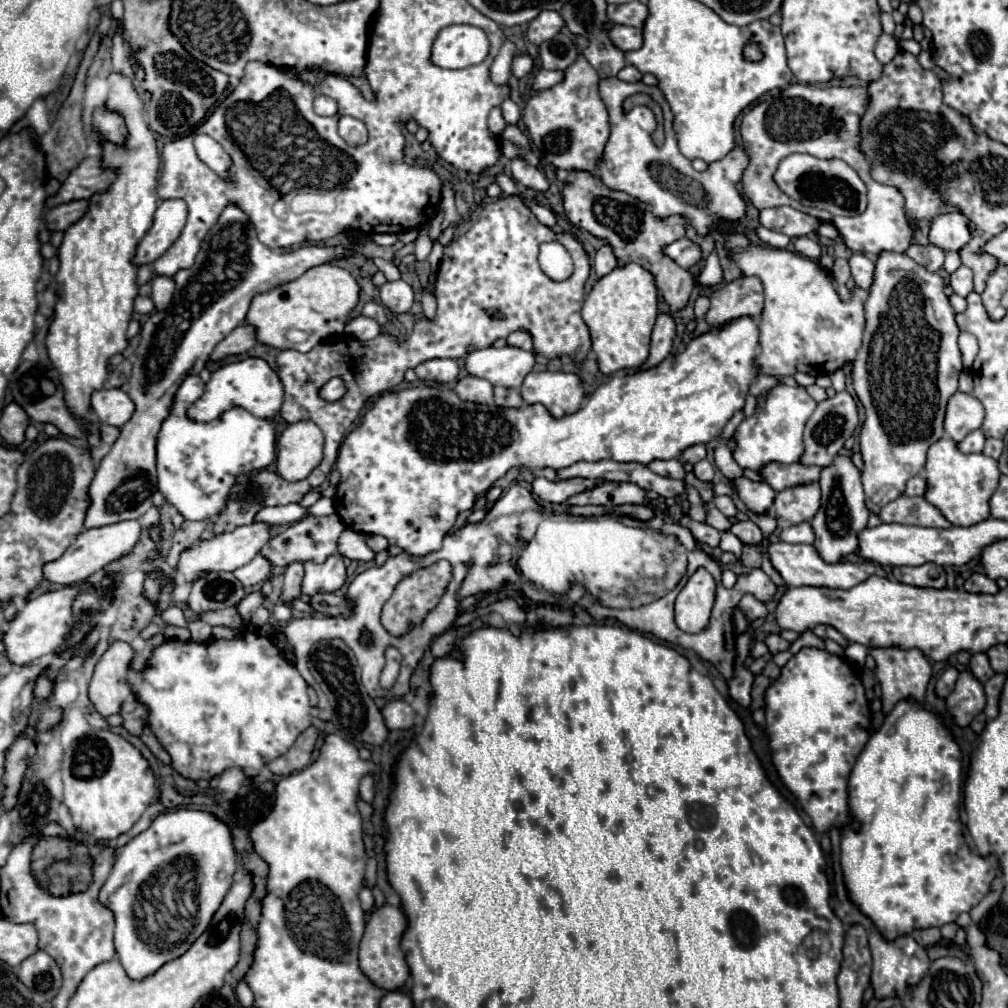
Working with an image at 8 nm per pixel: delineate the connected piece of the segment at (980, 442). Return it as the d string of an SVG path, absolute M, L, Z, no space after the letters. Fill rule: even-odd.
M972 431L964 441L958 443L958 447L960 447L962 453L980 453L980 451L984 449L984 443L986 443L984 433L980 433L980 431Z

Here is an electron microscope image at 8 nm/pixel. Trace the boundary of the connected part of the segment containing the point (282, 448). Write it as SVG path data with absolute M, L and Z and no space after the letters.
M312 421L290 423L276 441L276 469L286 481L306 479L322 461L324 435Z

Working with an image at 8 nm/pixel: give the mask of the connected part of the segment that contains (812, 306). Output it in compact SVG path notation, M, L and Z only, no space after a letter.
M736 229L718 233L724 235L722 245L742 275L762 281L764 309L759 324L760 355L756 357L760 373L774 377L808 373L820 377L856 359L860 337L864 335L864 301L868 291L856 287L850 303L844 303L834 287L834 277L818 261L794 251L756 245Z

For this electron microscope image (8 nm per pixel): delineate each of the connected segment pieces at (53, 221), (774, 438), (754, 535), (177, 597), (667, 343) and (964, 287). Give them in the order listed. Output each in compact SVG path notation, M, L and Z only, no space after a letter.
M84 199L58 205L58 207L50 209L50 211L46 211L44 223L46 223L46 227L50 231L66 231L68 225L78 221L86 213L86 207L88 207L88 201L84 201Z
M776 385L758 399L756 411L736 427L732 441L736 443L734 459L742 469L760 471L768 463L796 463L804 455L804 425L814 413L816 401L806 393L804 387Z
M736 521L732 533L746 545L758 545L762 541L762 531L752 521Z
M193 583L177 585L171 593L171 601L174 603L186 603Z
M660 313L652 331L652 345L650 345L650 357L646 359L646 363L640 369L648 369L648 367L656 367L658 363L662 363L674 345L674 337L676 337L676 323L668 313Z
M966 265L958 267L958 269L950 275L950 285L952 285L954 293L956 293L956 295L960 295L960 297L968 297L968 293L972 293L972 291L974 291L972 277L974 277L972 269L968 269Z

